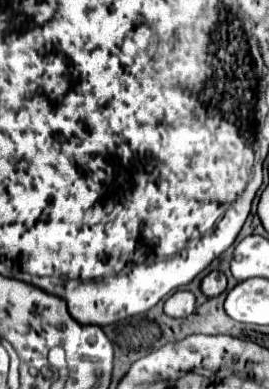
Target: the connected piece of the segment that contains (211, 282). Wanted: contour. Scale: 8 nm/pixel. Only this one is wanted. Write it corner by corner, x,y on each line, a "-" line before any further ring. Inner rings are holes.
211,271
201,281
201,291
205,297
217,297
219,293
225,291
225,287
227,287
227,279
221,271

